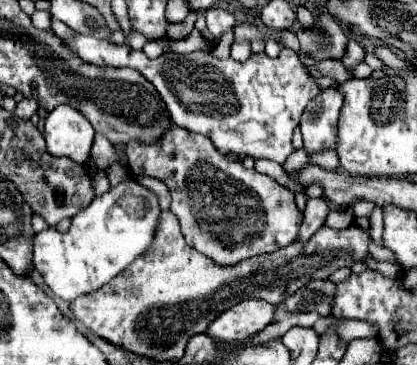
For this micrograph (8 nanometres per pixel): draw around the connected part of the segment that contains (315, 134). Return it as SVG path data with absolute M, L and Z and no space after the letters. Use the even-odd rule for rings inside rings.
M334 86L322 90L304 110L300 130L304 138L304 150L318 154L336 150L338 146L338 116L342 108L342 94Z

